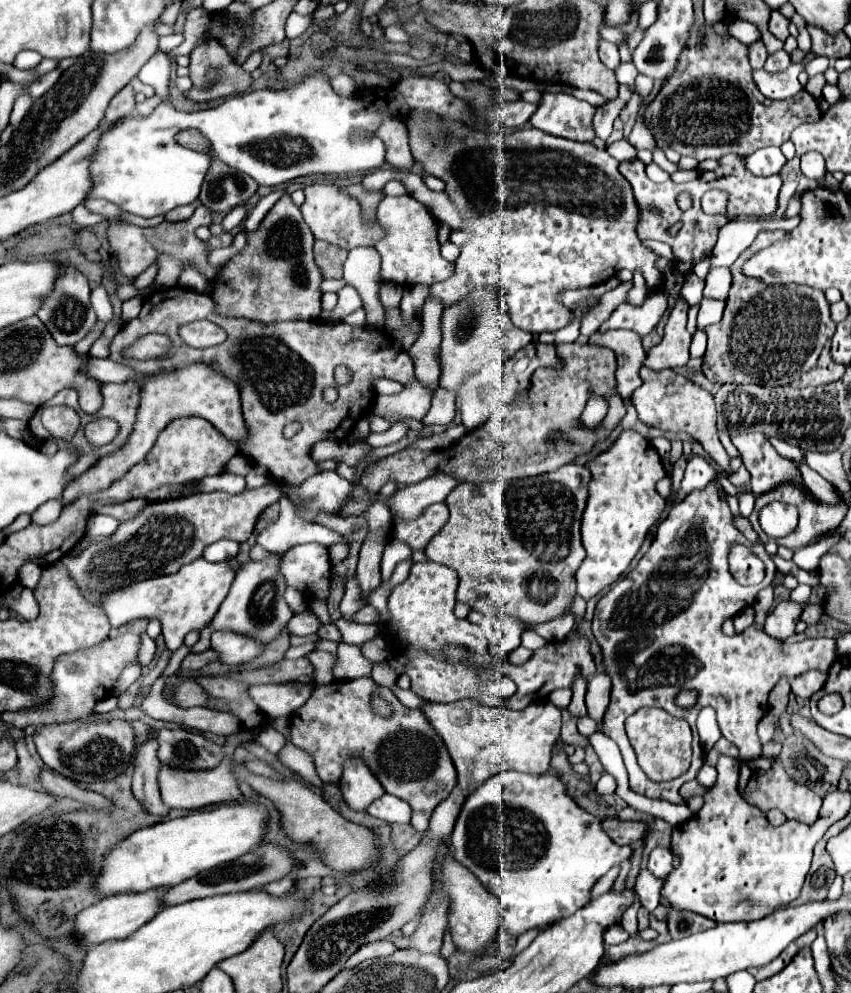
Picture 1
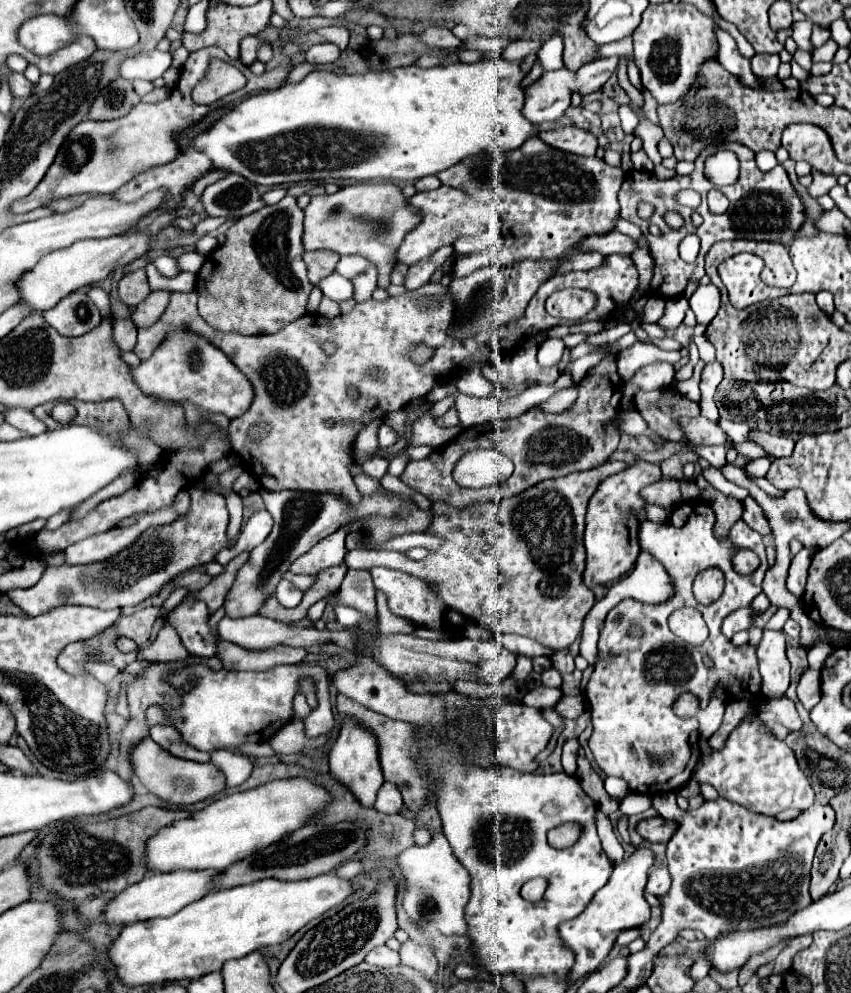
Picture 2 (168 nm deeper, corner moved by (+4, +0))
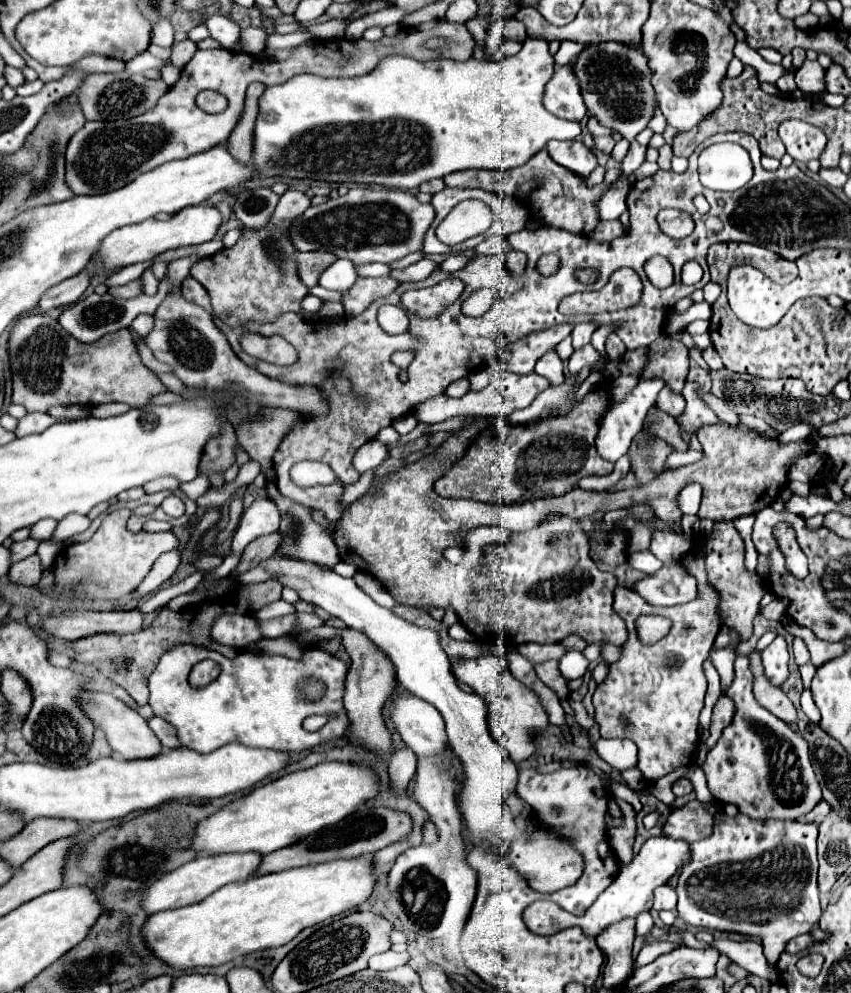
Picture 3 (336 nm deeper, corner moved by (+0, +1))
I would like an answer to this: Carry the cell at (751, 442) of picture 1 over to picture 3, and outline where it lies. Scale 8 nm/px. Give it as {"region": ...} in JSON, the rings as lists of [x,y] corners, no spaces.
{"region":[[[667,385],[663,387],[663,391],[659,391],[659,399],[655,401],[655,405],[675,419],[679,419],[685,411],[685,399],[677,393],[671,393],[671,389]]]}

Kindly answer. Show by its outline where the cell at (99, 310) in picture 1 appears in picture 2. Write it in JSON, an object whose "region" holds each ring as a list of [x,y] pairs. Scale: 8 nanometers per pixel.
{"region":[[[117,316],[113,318],[113,336],[123,352],[133,352],[137,340],[137,328],[129,318],[127,320],[121,320]]]}

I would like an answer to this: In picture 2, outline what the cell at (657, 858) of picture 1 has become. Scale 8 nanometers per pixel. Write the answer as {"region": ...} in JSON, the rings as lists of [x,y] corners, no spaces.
{"region":[[[655,866],[649,874],[649,882],[647,882],[647,892],[661,898],[669,892],[671,888],[671,876],[669,876],[669,870],[667,868],[661,868],[661,866]]]}

